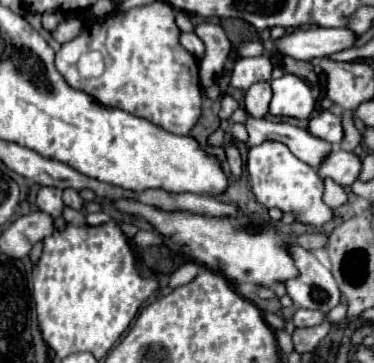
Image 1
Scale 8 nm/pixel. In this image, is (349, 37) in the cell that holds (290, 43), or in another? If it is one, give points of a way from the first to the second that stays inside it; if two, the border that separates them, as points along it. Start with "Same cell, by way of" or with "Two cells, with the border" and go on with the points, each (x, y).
Same cell, by way of (319, 41)

